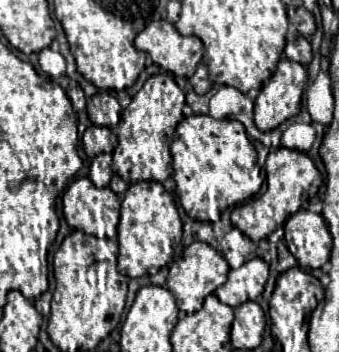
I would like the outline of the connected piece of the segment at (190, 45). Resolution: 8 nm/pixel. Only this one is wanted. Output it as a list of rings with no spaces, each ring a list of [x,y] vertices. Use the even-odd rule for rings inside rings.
[[[159,19],[151,21],[137,37],[135,47],[151,55],[161,69],[177,75],[191,77],[203,57],[203,43],[199,37],[181,35],[173,23]]]

